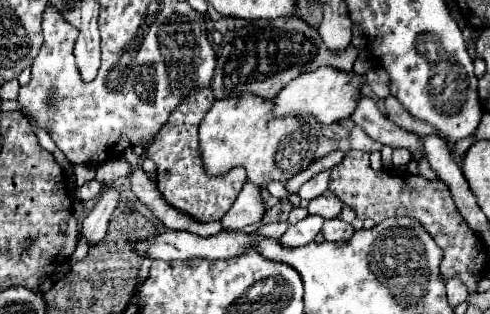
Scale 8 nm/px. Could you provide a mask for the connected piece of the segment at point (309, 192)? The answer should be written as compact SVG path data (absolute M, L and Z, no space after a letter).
M320 171L318 175L314 175L310 181L306 181L298 195L304 199L304 201L310 201L310 199L316 199L318 195L322 195L326 189L328 189L328 181L330 181L330 171Z

